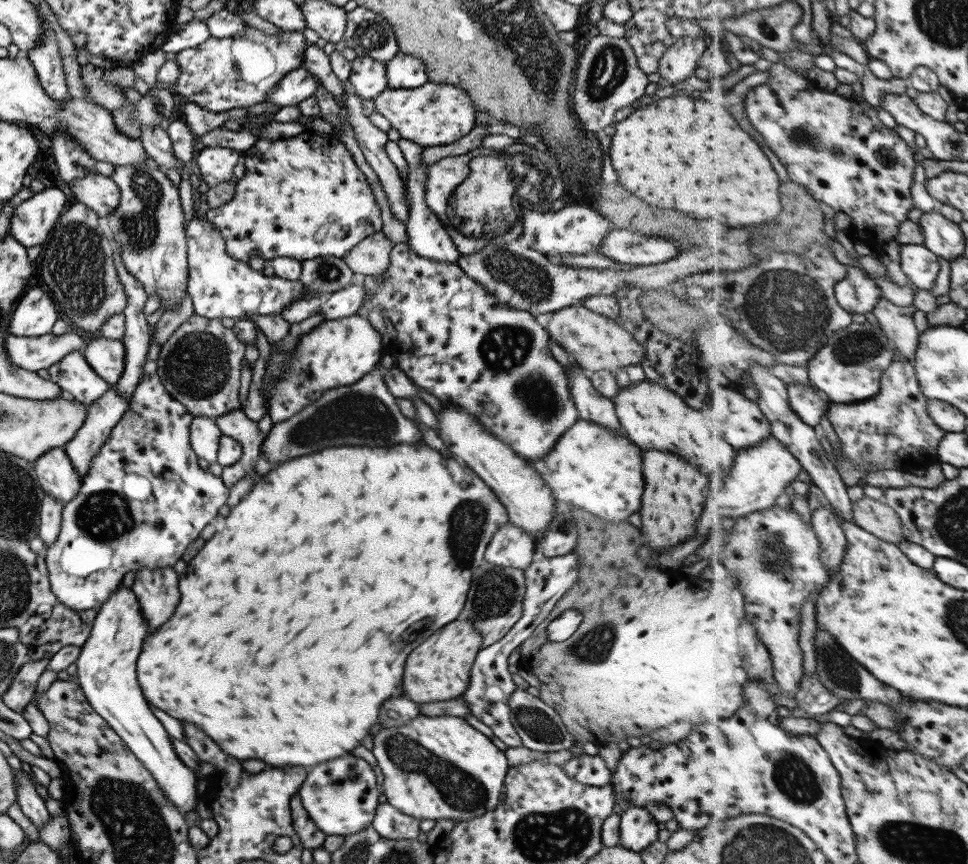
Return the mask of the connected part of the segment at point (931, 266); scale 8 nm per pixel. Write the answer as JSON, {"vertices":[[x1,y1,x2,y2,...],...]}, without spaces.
{"vertices":[[902,244,901,257,905,274,917,288,929,291,935,287,941,270,935,252,924,244]]}

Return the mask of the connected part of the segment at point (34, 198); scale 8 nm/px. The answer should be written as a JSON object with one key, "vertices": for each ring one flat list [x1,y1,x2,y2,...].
{"vertices":[[57,187,44,188,24,201,16,201,7,231,27,248,43,245,47,233,65,208,65,194]]}

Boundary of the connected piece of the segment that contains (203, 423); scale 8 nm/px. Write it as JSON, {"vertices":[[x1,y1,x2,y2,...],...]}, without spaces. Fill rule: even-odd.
{"vertices":[[195,416,189,425,189,446,196,457,203,458,209,464,216,462,218,440,221,436,215,420,209,416]]}

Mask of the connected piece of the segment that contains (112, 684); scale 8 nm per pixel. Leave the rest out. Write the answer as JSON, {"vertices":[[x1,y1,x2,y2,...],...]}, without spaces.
{"vertices":[[119,586,103,601,90,624,90,631,81,645,75,660,76,683,83,691,89,706,99,714,125,747,149,772,165,799,184,818,188,812,196,812,196,802,201,797,200,781,195,772,183,765,171,745,170,736,151,709,136,678,136,660,141,652,141,642,147,632,147,624,141,616,141,607,135,593]]}

